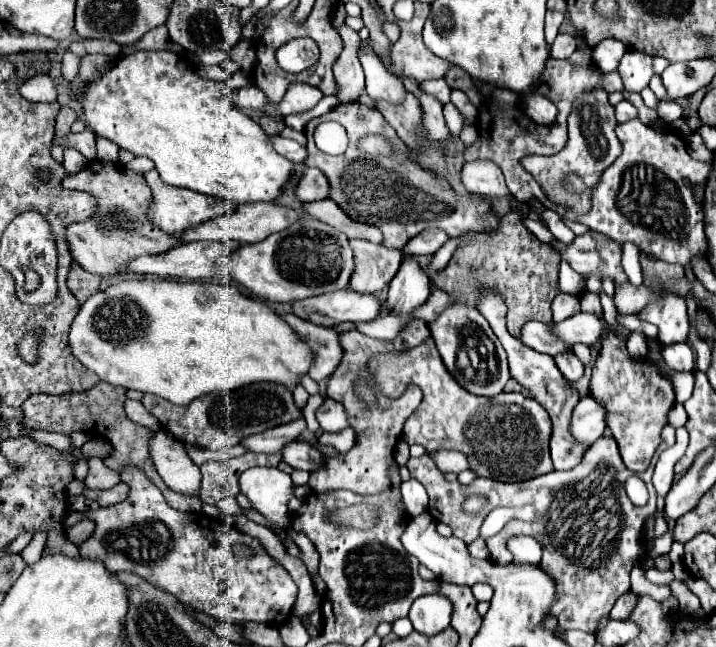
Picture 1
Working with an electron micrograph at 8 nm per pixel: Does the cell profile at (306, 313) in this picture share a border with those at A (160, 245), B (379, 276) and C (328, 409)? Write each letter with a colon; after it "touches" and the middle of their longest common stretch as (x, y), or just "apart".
A: apart
B: touches (360, 292)
C: apart

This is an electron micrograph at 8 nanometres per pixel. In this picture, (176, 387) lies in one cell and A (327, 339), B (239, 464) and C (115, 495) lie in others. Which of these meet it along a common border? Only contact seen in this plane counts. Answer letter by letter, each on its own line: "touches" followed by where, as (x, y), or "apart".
A: touches (302, 339)
B: apart
C: apart

